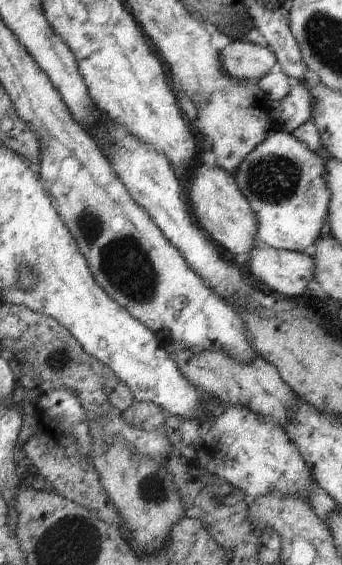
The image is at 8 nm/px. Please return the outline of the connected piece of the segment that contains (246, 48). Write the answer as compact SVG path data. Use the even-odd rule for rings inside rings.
M233 39L224 49L219 50L218 53L223 71L238 80L247 81L252 77L260 80L271 71L271 67L276 62L276 55L268 47L261 47L259 44L241 41L240 39Z

